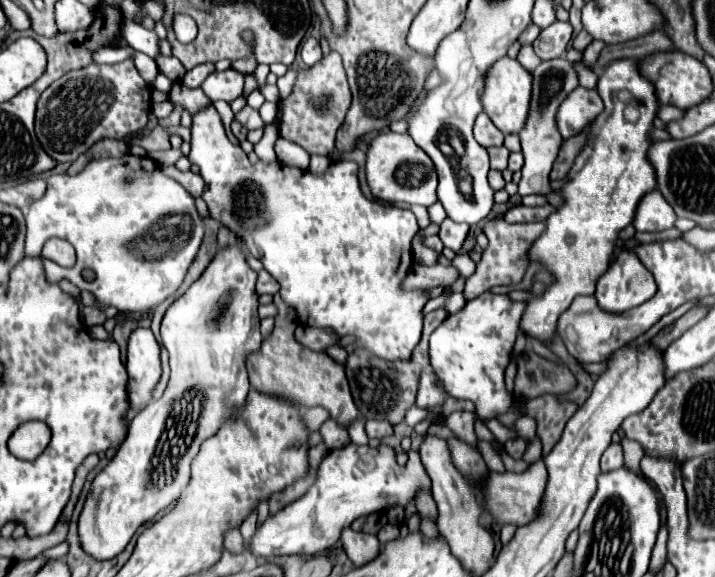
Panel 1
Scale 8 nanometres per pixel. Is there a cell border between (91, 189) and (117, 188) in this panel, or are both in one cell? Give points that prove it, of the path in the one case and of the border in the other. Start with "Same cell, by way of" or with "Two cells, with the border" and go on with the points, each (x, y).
Same cell, by way of (104, 189)

